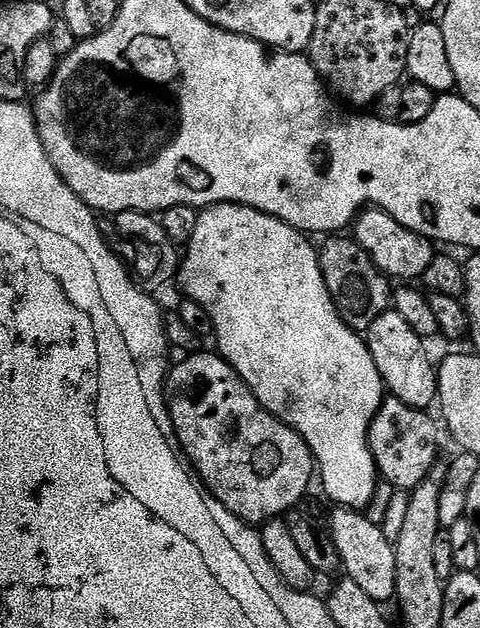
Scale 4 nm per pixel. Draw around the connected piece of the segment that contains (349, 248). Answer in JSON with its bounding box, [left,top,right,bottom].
[318,236,392,332]

